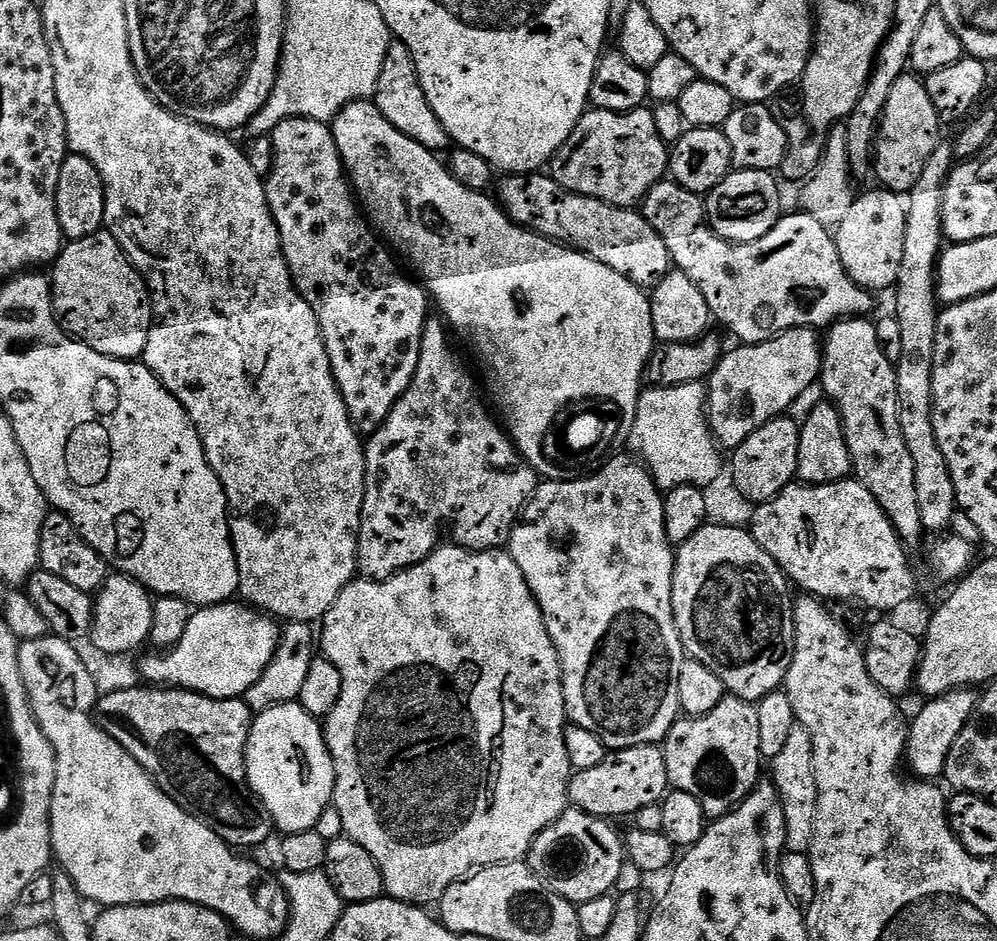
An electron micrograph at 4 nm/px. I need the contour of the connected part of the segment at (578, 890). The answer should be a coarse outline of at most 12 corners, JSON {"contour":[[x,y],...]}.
{"contour":[[565,810],[528,867],[577,906],[609,895],[626,852],[607,819]]}

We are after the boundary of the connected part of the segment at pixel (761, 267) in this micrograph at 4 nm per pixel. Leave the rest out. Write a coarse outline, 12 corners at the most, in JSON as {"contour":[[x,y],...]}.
{"contour":[[671,178],[642,215],[741,345],[864,318],[829,225],[723,240]]}

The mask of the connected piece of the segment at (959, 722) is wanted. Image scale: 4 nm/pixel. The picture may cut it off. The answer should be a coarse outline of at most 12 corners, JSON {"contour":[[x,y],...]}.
{"contour":[[948,692],[911,717],[906,762],[925,782],[944,775],[977,693]]}

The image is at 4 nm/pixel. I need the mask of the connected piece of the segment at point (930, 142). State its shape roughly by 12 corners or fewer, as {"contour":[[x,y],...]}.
{"contour":[[898,78],[874,149],[875,179],[911,193],[942,121],[927,83]]}

